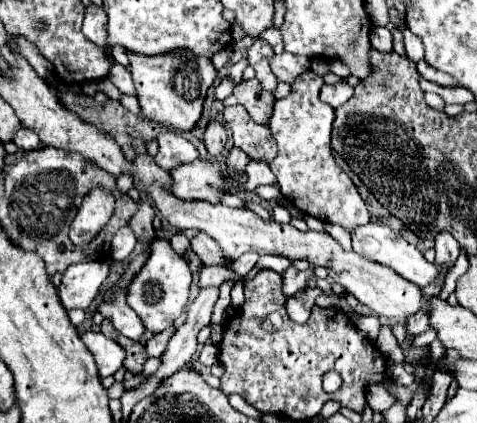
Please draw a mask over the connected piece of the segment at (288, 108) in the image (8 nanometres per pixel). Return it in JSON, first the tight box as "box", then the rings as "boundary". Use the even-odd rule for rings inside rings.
{"box":[270,71,370,231],"boundary":[[[306,71],[302,77],[296,77],[290,93],[284,99],[276,101],[270,131],[278,143],[278,157],[270,163],[270,169],[278,179],[282,195],[294,207],[302,209],[302,213],[306,215],[336,223],[350,231],[358,225],[366,225],[370,221],[370,215],[352,179],[334,163],[335,152],[330,149],[334,109],[318,99],[322,85],[322,77]]]}

